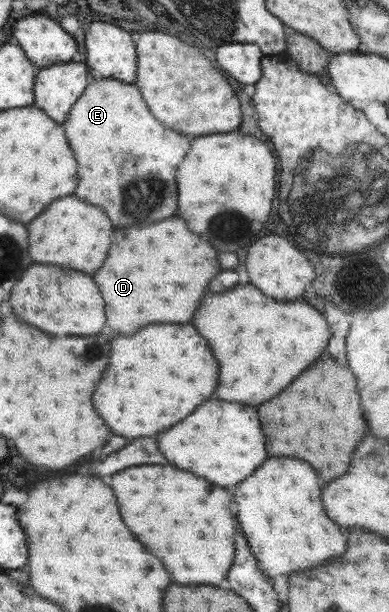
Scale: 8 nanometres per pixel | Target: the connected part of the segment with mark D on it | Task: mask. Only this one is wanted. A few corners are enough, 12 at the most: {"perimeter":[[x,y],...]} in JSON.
{"perimeter":[[183,219],[117,229],[93,273],[107,325],[187,323],[215,249]]}

